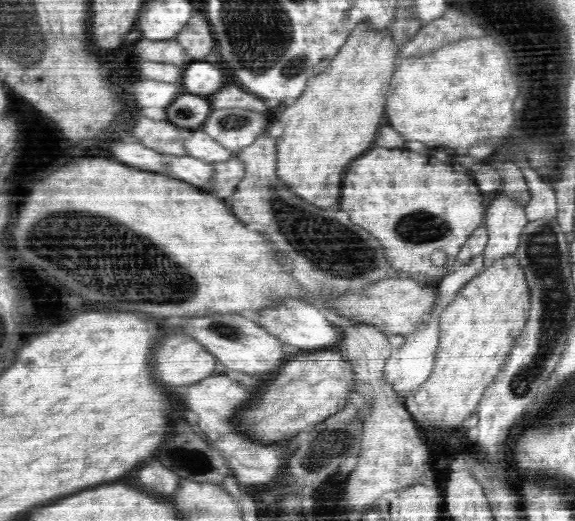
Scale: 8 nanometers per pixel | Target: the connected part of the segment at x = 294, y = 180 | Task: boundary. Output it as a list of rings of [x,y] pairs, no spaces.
[[[362,21],[333,56],[328,68],[310,77],[304,94],[282,112],[282,136],[278,138],[276,146],[280,156],[280,176],[284,176],[284,182],[296,188],[296,192],[304,192],[308,200],[316,200],[316,204],[336,204],[344,168],[352,158],[360,156],[360,152],[366,152],[368,144],[376,140],[376,134],[382,128],[386,90],[394,73],[394,62],[398,62],[398,50],[400,46],[394,44],[390,30],[372,31]]]

